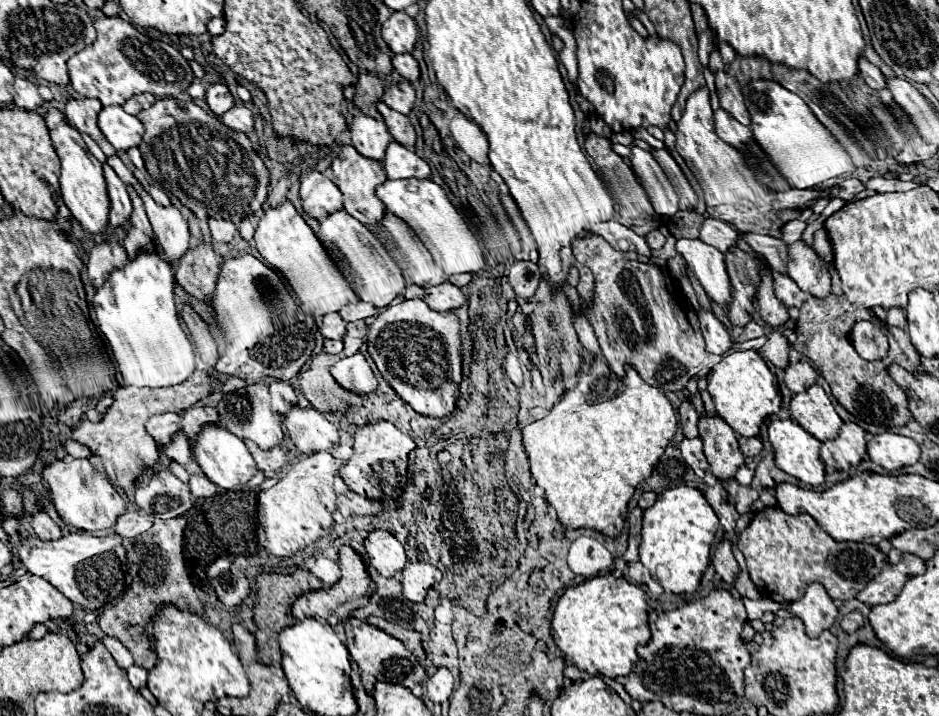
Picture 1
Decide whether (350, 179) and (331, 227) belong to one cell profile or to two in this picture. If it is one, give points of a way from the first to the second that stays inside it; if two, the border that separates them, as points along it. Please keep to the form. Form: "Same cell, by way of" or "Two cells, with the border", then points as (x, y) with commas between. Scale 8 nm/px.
Two cells, with the border (343, 209), (350, 216), (353, 216), (356, 220), (369, 227)

